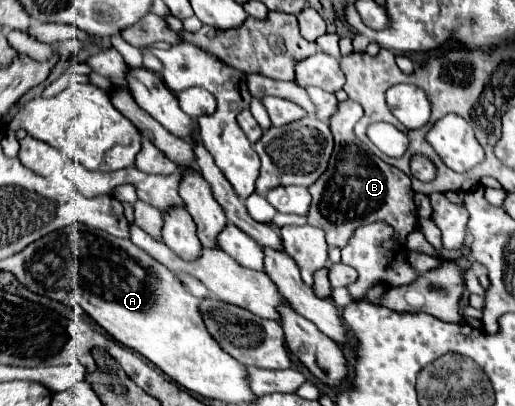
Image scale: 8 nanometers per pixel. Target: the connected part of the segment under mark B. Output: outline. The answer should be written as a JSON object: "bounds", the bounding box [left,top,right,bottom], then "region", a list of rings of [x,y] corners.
{"bounds":[306,100,418,248],"region":[[[354,100],[340,102],[338,112],[330,118],[334,152],[322,178],[308,186],[308,192],[312,194],[312,204],[306,216],[308,224],[326,232],[330,248],[344,248],[350,234],[354,234],[358,226],[384,220],[394,228],[394,238],[406,246],[408,234],[418,228],[418,210],[412,200],[414,190],[410,186],[410,178],[378,156],[368,156],[364,150],[360,150],[360,142],[354,136],[354,126],[360,118],[362,106],[358,106]]]}

